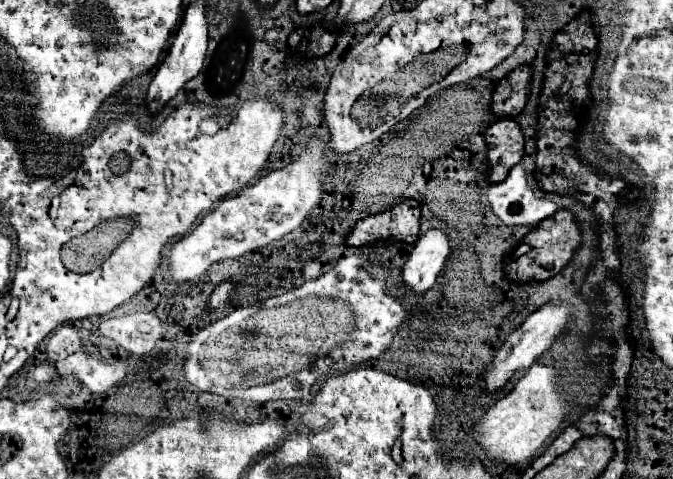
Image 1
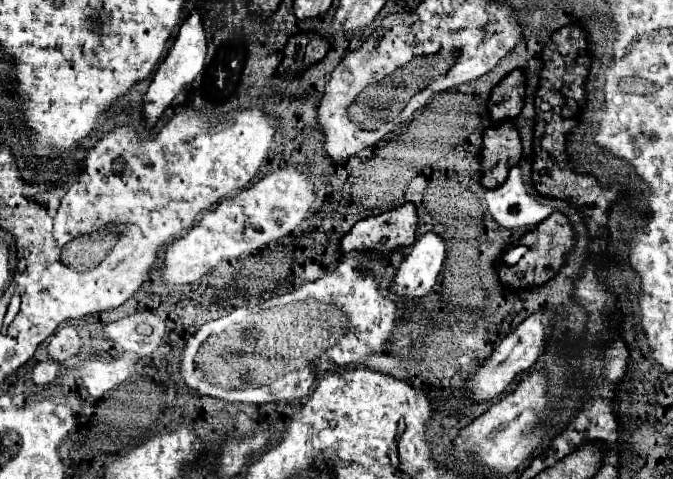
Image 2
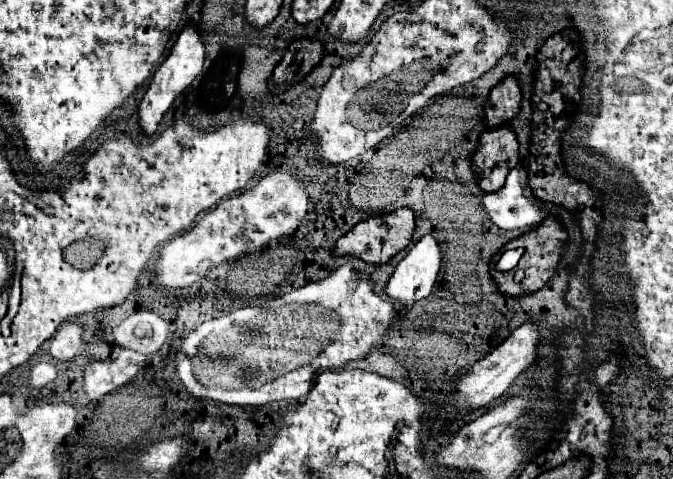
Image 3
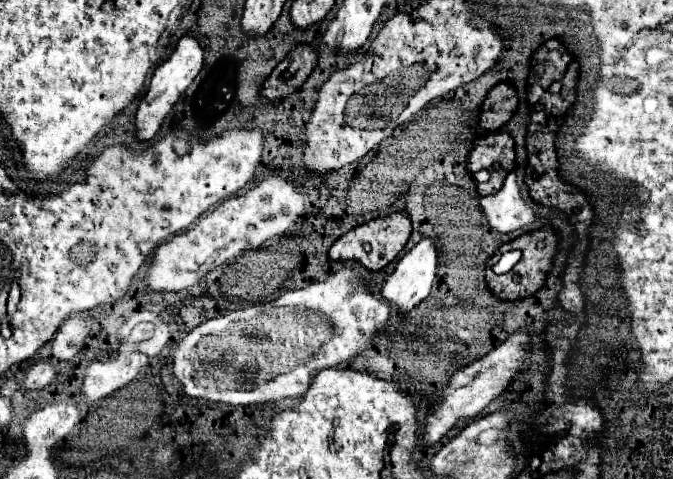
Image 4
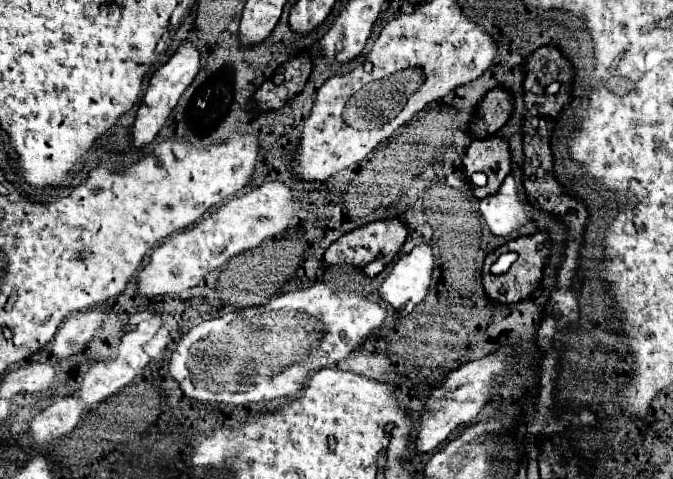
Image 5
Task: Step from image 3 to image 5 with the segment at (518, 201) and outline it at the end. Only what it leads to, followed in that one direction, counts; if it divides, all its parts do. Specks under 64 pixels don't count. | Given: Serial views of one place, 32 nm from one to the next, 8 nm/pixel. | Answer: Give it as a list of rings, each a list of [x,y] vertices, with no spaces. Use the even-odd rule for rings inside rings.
[[[512,174],[506,176],[496,194],[490,194],[480,200],[480,214],[496,236],[506,236],[512,230],[522,228],[530,220],[528,208],[518,196]]]

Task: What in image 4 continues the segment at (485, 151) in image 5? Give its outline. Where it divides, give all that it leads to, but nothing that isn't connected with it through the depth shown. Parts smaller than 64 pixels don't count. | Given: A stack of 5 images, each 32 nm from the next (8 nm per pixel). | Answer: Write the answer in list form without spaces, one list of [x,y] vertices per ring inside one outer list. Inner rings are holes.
[[[496,130],[476,138],[476,144],[468,156],[468,170],[472,174],[484,168],[490,170],[490,180],[484,184],[478,184],[480,196],[500,190],[506,174],[514,170],[514,166],[516,166],[514,138],[508,132]]]

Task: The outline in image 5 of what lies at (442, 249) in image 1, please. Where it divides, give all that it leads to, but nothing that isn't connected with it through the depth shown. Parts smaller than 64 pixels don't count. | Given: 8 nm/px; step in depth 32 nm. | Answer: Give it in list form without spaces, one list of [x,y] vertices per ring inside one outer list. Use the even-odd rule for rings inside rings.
[[[428,242],[418,244],[410,254],[404,254],[380,286],[380,296],[398,312],[412,312],[422,302],[432,284],[434,252]]]

